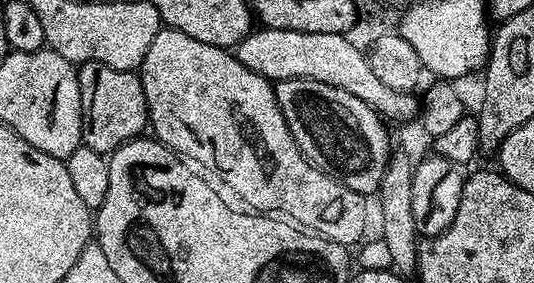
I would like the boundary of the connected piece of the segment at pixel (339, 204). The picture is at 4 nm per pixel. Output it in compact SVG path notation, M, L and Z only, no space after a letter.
M162 28L155 36L155 40L151 40L151 48L145 50L145 59L141 61L139 67L139 77L143 84L145 99L149 105L149 126L157 141L162 142L168 150L174 150L182 159L196 164L202 171L210 170L215 177L222 178L249 205L246 207L257 212L276 212L288 221L312 233L319 234L322 238L329 238L332 242L338 242L340 246L346 248L356 247L366 237L365 221L369 218L368 212L365 211L366 195L355 193L351 188L347 188L342 182L337 182L329 174L324 174L318 166L313 166L305 159L303 152L295 144L295 140L287 128L287 120L283 120L283 112L279 108L274 83L259 72L251 72L251 68L247 68L237 59L236 53L230 52L223 46L203 44L203 40L195 40L191 36L187 36L187 32Z

